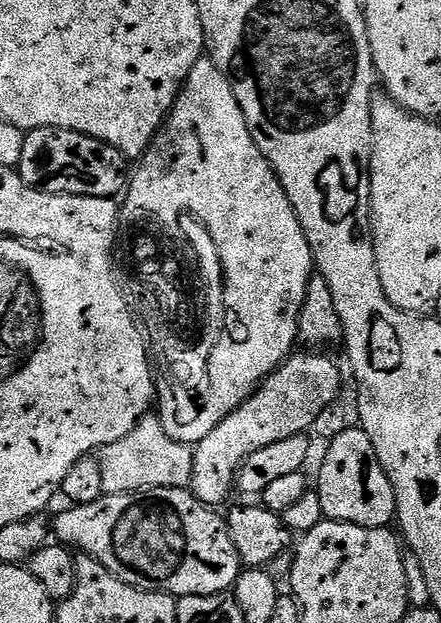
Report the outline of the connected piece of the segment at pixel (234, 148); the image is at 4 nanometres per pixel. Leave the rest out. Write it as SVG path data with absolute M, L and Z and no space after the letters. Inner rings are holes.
M200 58L193 70L189 70L187 81L176 96L163 127L156 132L136 164L139 165L136 168L134 165L125 192L131 207L141 210L153 207L151 188L156 188L154 207L158 213L167 215L183 211L184 207L189 209L204 224L220 258L223 273L221 331L207 362L196 364L191 357L181 358L181 364L175 364L175 376L166 376L156 383L157 415L166 434L171 440L194 446L218 422L233 414L237 406L244 404L252 392L296 351L299 311L313 275L311 247L277 174L265 154L257 150L253 134L249 134L245 114L233 94L233 86L229 86L229 78L217 70L210 58Z

